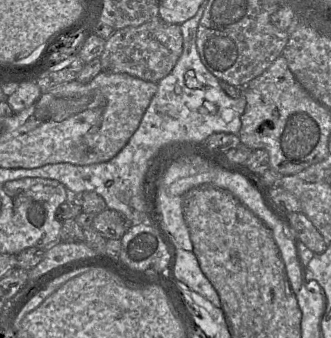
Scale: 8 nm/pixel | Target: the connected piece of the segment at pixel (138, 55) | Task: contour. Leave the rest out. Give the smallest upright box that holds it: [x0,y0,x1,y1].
[100,17,183,83]

